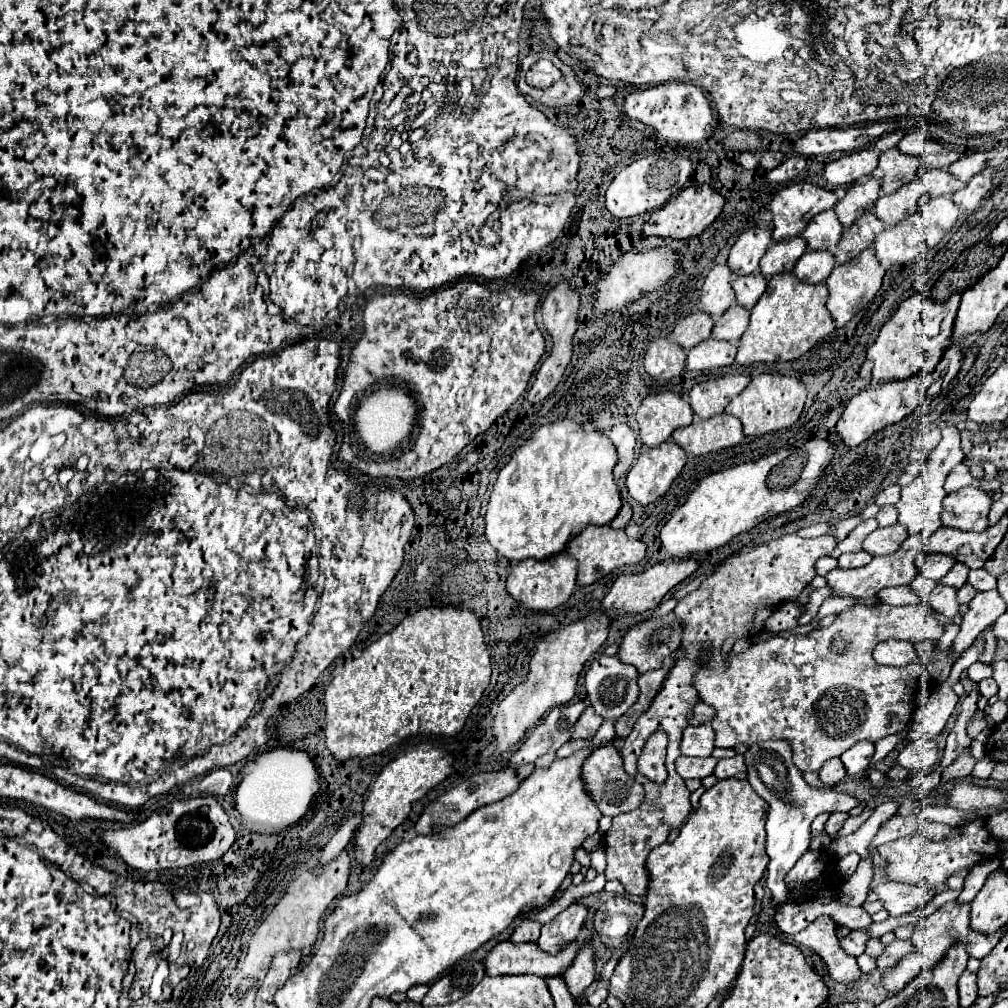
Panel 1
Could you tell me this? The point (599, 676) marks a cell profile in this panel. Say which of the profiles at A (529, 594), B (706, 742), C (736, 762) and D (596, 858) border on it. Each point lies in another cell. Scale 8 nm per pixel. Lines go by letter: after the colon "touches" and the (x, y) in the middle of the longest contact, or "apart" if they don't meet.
A: apart
B: apart
C: apart
D: apart

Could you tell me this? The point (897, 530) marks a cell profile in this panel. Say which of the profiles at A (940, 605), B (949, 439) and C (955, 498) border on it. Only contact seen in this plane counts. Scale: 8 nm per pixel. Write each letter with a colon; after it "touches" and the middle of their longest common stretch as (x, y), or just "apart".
A: apart
B: touches (904, 527)
C: apart

